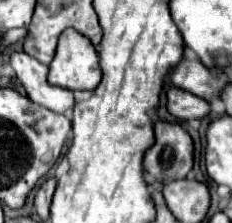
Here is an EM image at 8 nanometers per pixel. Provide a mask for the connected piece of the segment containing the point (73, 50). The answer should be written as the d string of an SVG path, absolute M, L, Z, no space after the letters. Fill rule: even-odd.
M63 31L47 79L51 85L69 91L95 89L101 81L97 49L79 31Z

